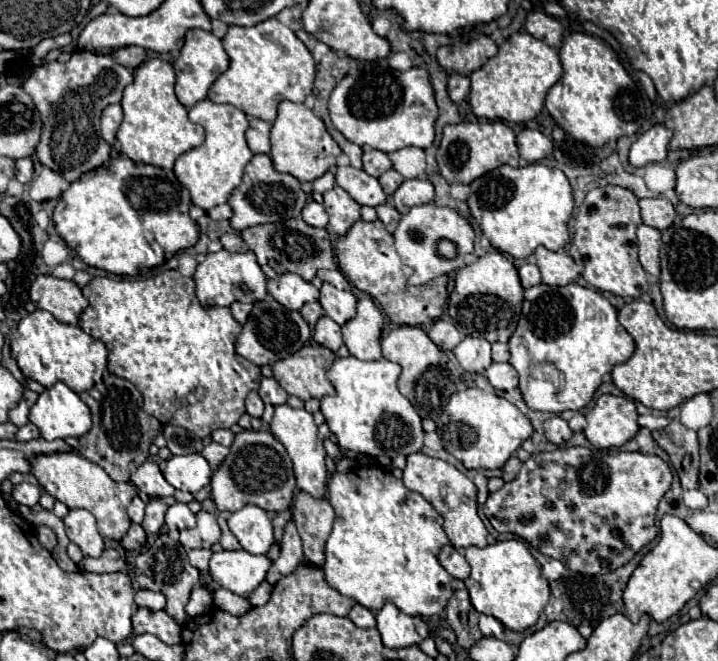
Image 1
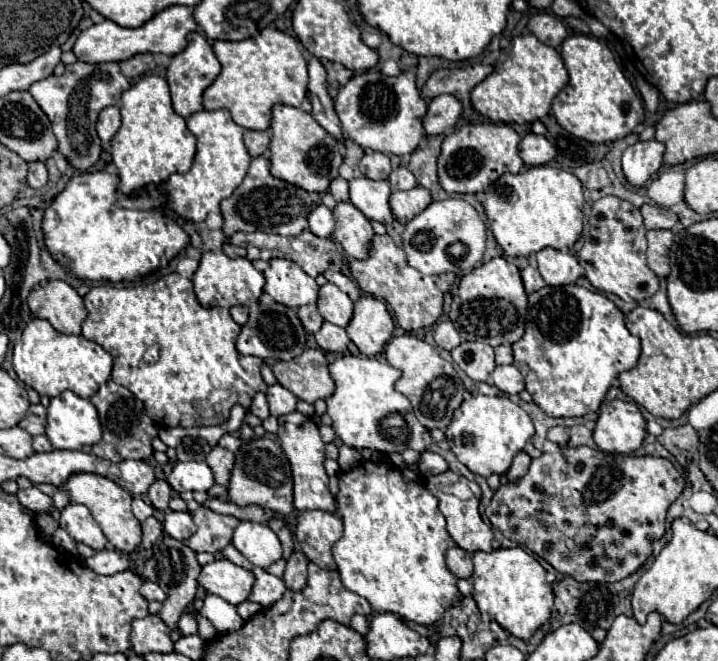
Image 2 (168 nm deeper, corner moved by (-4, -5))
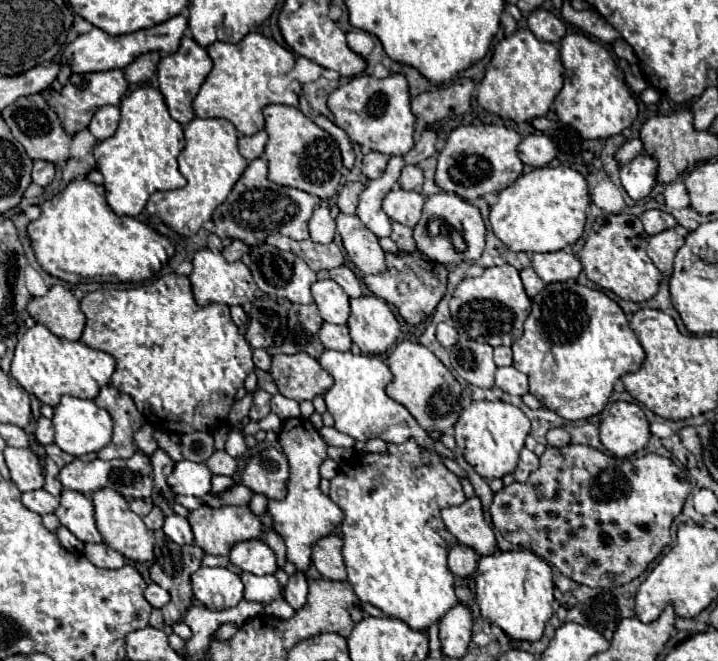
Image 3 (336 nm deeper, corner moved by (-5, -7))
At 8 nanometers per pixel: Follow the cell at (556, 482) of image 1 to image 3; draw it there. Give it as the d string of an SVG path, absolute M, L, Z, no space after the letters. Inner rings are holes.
M568 444L564 448L546 446L540 468L528 482L512 482L496 492L490 506L494 528L514 546L528 548L548 560L564 576L590 588L612 588L638 578L648 564L670 544L672 520L682 512L690 482L670 458L644 454L638 458L616 458L592 446Z

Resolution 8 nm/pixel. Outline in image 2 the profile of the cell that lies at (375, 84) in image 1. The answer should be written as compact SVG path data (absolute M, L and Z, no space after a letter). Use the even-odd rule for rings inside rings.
M371 68L353 76L335 98L335 112L341 120L343 134L361 148L371 148L387 156L415 152L421 140L427 136L423 130L427 102L423 100L415 82L417 76L409 70L395 78L383 76L379 68Z

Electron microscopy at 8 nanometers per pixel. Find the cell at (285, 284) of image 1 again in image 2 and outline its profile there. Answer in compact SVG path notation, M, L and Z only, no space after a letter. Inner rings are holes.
M275 258L275 260L269 260L269 268L265 270L265 292L279 304L283 306L291 306L291 308L299 308L299 306L305 306L305 304L317 304L317 294L319 294L319 286L317 282L307 276L295 262L291 260L281 260L281 258Z

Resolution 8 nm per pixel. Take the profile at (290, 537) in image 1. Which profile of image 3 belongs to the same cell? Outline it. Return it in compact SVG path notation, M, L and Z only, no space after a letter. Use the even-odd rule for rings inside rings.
M300 572L292 574L290 580L288 580L288 586L286 586L286 592L284 592L286 602L294 610L300 610L306 604L306 594L308 594L308 580L306 580L306 576L300 574Z

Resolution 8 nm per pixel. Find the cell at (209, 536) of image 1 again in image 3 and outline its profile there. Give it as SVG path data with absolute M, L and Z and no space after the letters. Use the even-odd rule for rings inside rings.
M202 504L198 510L190 512L190 526L194 532L194 542L208 554L230 554L232 546L238 544L240 540L262 540L264 538L264 530L272 530L272 516L270 512L264 512L262 516L256 516L248 504L244 506L218 506L212 508L208 504Z

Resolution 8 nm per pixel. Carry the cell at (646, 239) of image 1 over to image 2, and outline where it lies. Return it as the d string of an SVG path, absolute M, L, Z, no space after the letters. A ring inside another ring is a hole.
M649 230L647 232L647 266L659 276L665 278L669 274L669 248L673 244L671 230Z

